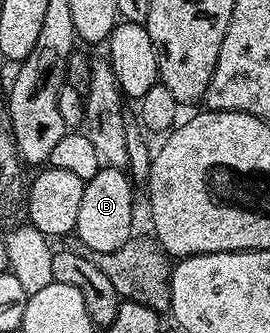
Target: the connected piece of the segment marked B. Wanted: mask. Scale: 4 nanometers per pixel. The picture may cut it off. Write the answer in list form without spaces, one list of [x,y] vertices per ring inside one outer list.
[[[99,167],[98,173],[84,183],[84,199],[80,201],[80,214],[76,217],[74,232],[90,252],[111,252],[132,239],[134,228],[134,188],[123,169]]]

